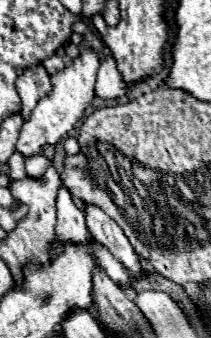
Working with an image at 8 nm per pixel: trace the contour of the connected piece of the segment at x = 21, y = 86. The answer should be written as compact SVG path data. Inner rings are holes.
M28 67L22 71L22 75L16 81L18 95L22 99L22 117L28 119L28 113L36 107L36 101L48 93L48 75L38 77L38 67Z

